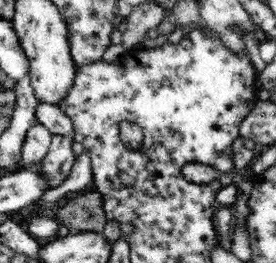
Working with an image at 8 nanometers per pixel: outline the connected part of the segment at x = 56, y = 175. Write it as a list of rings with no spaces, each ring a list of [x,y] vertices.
[[[54,134],[47,154],[37,164],[40,174],[46,176],[49,190],[65,182],[67,176],[71,174],[71,168],[77,160],[77,155],[71,149],[73,142],[74,137]]]

